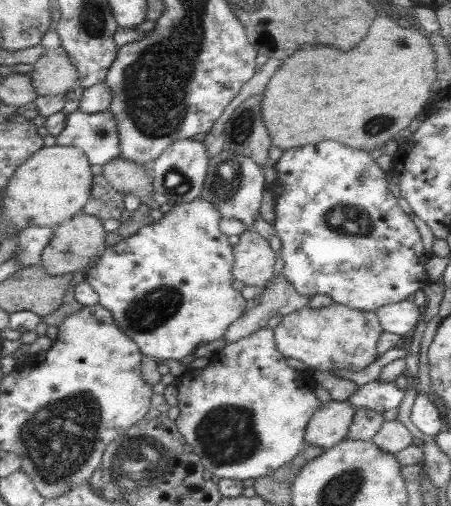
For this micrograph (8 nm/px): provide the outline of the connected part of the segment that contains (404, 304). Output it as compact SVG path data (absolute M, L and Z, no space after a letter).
M406 299L379 307L374 312L384 332L396 333L400 336L411 331L422 316L418 306Z

